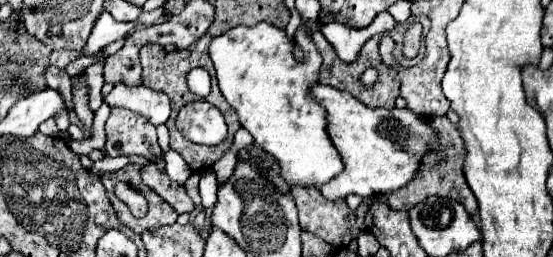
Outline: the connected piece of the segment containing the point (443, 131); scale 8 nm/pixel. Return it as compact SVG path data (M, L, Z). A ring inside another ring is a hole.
M433 117L429 119L431 125L435 127L435 131L441 137L441 145L443 151L431 151L421 159L421 169L415 175L415 181L411 181L411 185L405 185L403 189L385 195L387 203L391 205L391 209L401 209L401 211L409 211L413 205L421 203L423 199L427 199L429 195L439 195L439 197L449 197L455 199L459 203L463 203L463 207L467 209L469 215L477 213L477 199L473 195L473 191L469 189L465 175L463 175L463 163L465 163L465 143L457 131L457 127L447 119L447 117Z

